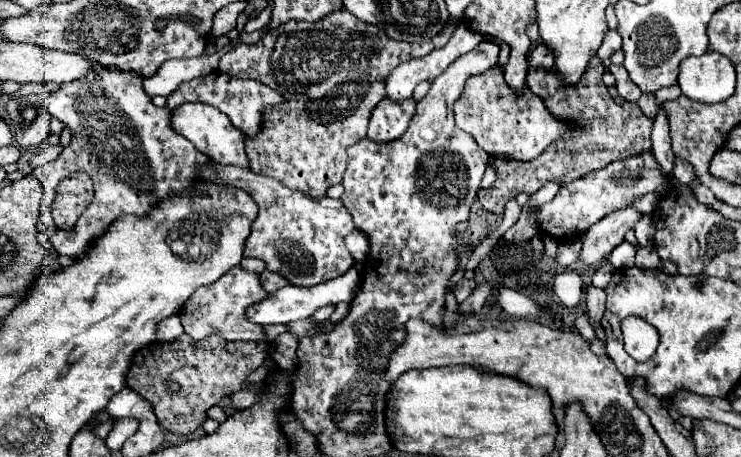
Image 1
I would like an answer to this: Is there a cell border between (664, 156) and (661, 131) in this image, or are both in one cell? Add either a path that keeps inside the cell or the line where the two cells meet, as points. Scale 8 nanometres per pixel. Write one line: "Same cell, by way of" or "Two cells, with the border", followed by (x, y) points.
Same cell, by way of (658, 145)

